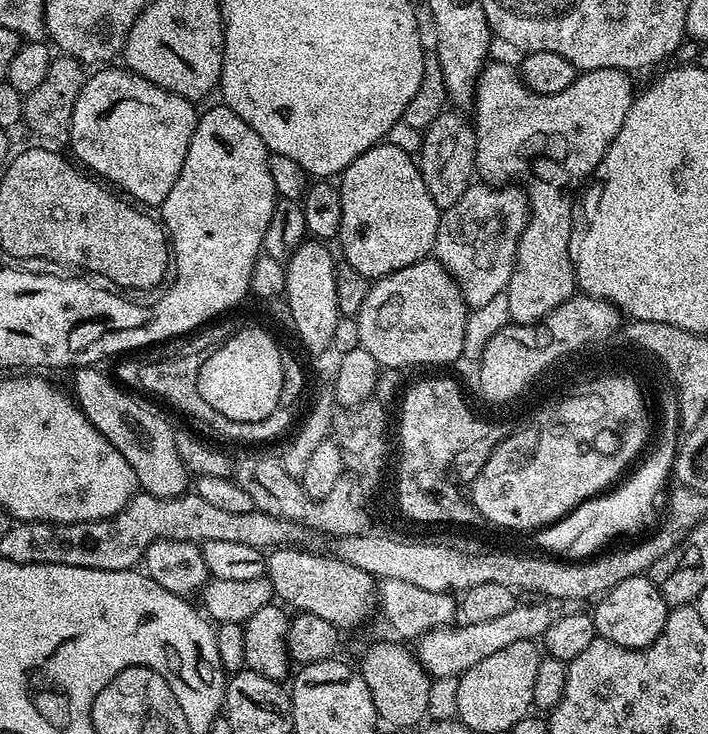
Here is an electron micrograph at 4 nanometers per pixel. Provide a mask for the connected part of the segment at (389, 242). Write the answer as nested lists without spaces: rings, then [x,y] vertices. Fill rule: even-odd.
[[[387,142],[375,144],[370,150],[354,158],[354,162],[350,162],[350,166],[339,177],[338,187],[341,208],[338,242],[344,251],[343,259],[368,281],[375,282],[382,276],[394,274],[425,259],[433,251],[442,208],[430,194],[419,163],[409,153],[398,150],[398,146],[390,146]]]

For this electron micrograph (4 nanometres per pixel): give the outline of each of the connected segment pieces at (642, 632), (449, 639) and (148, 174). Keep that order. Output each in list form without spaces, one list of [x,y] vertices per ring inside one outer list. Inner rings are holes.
[[[647,575],[618,582],[618,586],[614,586],[595,601],[594,607],[596,609],[591,609],[590,615],[597,637],[623,648],[645,648],[653,644],[662,627],[661,614],[667,613],[670,608],[662,598],[658,586],[654,586],[654,582]]]
[[[544,598],[537,601],[534,604],[519,603],[509,614],[493,621],[436,628],[417,639],[414,654],[430,676],[459,677],[483,658],[496,654],[513,642],[541,637],[543,631],[549,629],[554,622],[558,622],[558,619],[580,610],[577,600]]]
[[[116,66],[93,71],[96,73],[93,76],[91,73],[85,79],[82,90],[78,94],[78,102],[74,102],[70,129],[73,152],[71,155],[89,173],[95,174],[101,181],[107,182],[109,185],[117,184],[117,186],[112,186],[119,189],[121,193],[129,192],[129,194],[124,194],[131,197],[137,205],[156,210],[166,202],[166,194],[170,194],[170,190],[174,190],[174,182],[178,182],[178,174],[182,170],[182,162],[186,158],[186,150],[190,146],[190,138],[196,129],[198,108],[193,101],[173,92],[167,92],[166,89],[160,88],[154,82],[150,82],[134,72],[112,67]]]

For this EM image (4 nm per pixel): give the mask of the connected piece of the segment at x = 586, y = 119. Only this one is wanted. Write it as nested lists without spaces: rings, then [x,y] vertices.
[[[489,62],[485,64],[480,72],[480,77],[476,80],[476,98],[474,101],[474,113],[476,112],[476,124],[474,120],[474,168],[478,173],[481,181],[487,182],[493,186],[504,186],[509,182],[519,182],[524,191],[528,194],[528,206],[530,215],[528,217],[528,225],[525,226],[523,234],[520,235],[518,242],[518,250],[516,251],[516,265],[512,271],[512,277],[506,289],[506,295],[510,302],[510,314],[512,315],[511,323],[513,325],[535,325],[541,323],[542,320],[558,307],[559,304],[572,299],[574,289],[576,288],[576,270],[574,267],[574,236],[572,240],[572,191],[587,178],[588,175],[595,173],[599,169],[600,164],[604,160],[606,150],[610,146],[610,142],[614,142],[614,138],[618,134],[618,130],[622,130],[622,122],[626,118],[626,114],[630,110],[634,99],[634,91],[632,92],[632,79],[629,73],[619,68],[599,68],[593,72],[580,72],[575,82],[570,86],[566,86],[566,90],[562,90],[562,94],[554,94],[553,96],[543,96],[537,92],[529,92],[524,81],[521,80],[519,71],[515,67],[512,68],[508,64],[495,64]]]

